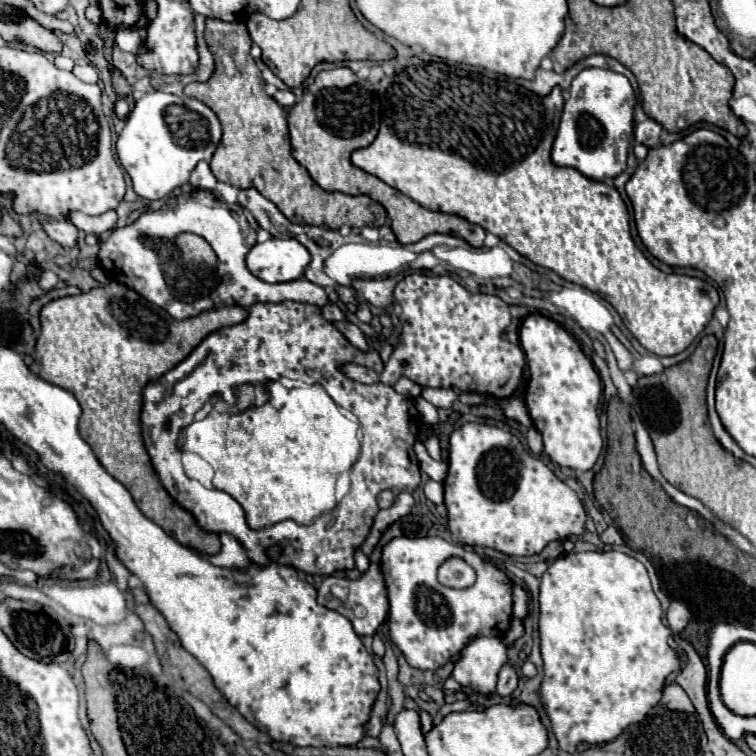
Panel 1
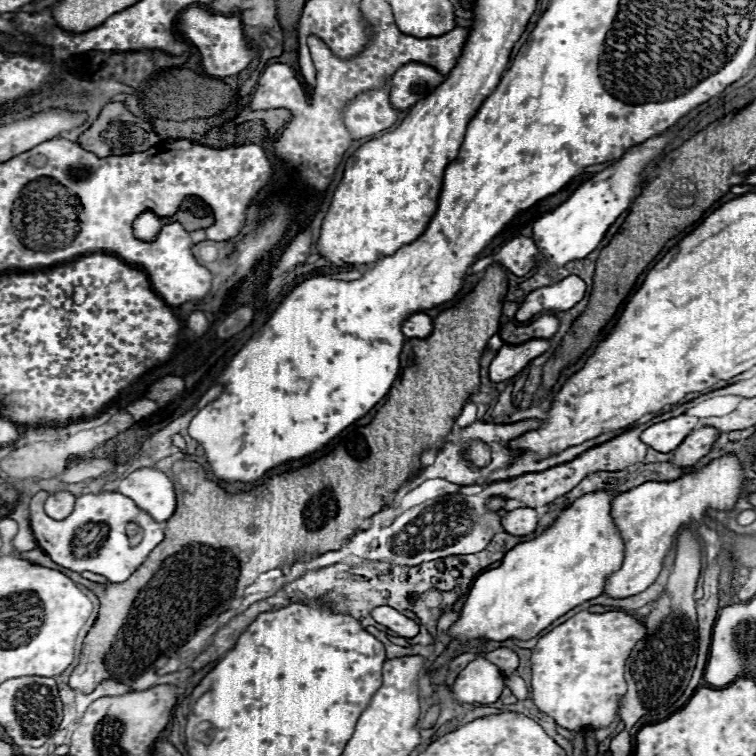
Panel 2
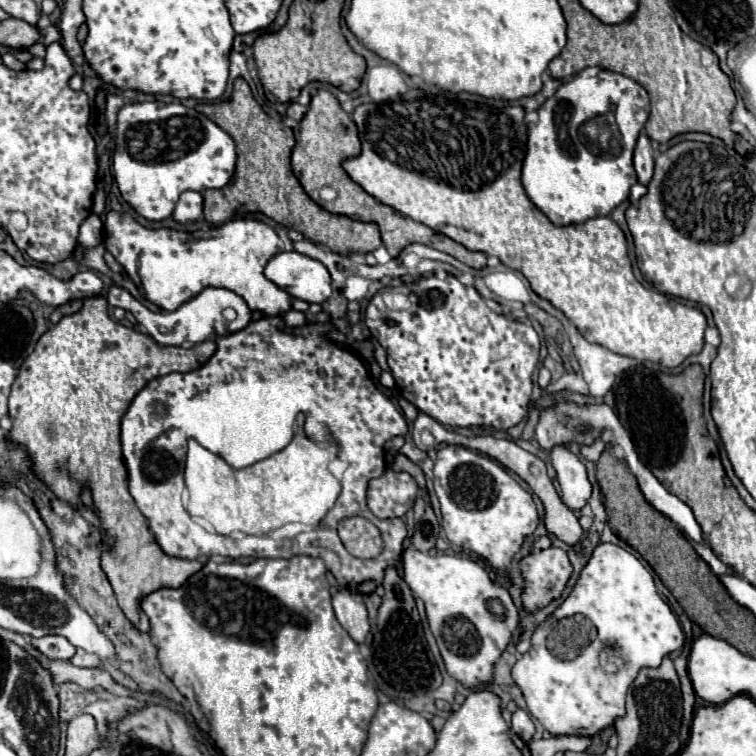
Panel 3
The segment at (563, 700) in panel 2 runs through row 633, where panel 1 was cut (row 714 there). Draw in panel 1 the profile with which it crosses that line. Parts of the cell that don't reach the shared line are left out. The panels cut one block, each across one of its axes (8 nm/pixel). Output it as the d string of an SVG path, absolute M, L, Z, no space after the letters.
M610 550L610 552L580 552L580 554L570 552L566 556L556 558L548 566L548 570L540 578L540 648L542 648L542 660L544 660L544 680L542 680L542 686L540 686L540 694L542 694L542 700L546 704L546 712L550 716L552 730L554 730L562 750L574 752L580 742L588 742L588 744L610 742L616 736L620 736L626 726L640 722L650 712L650 708L654 708L654 704L658 704L658 700L662 696L666 676L670 672L678 670L678 666L680 666L680 660L678 660L676 652L668 646L668 638L670 638L670 632L662 624L660 602L652 592L648 572L632 556L616 552L616 550Z

